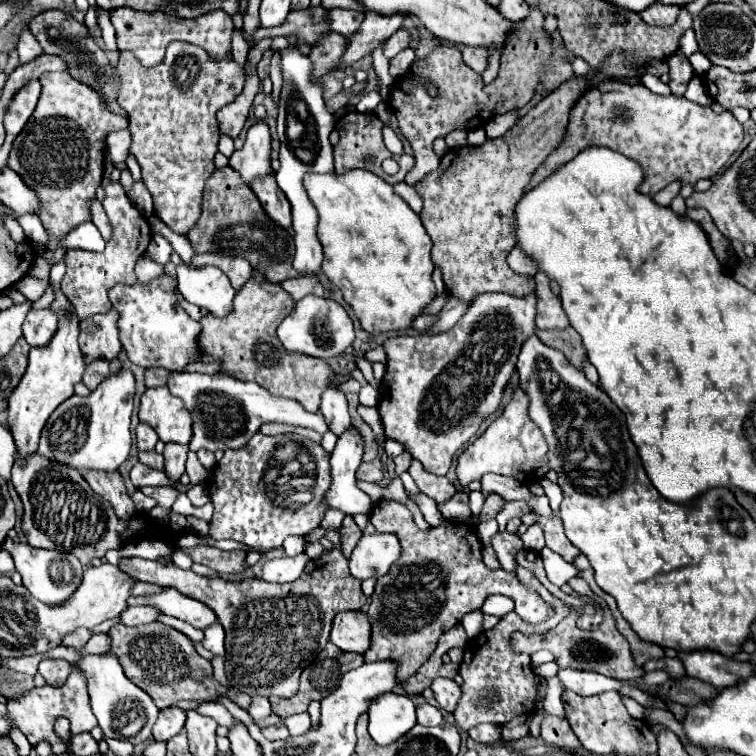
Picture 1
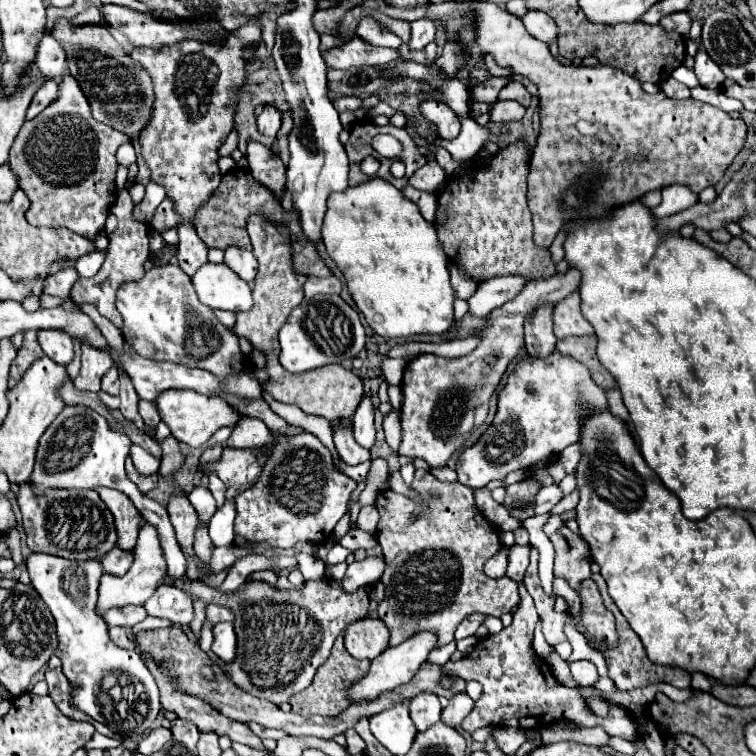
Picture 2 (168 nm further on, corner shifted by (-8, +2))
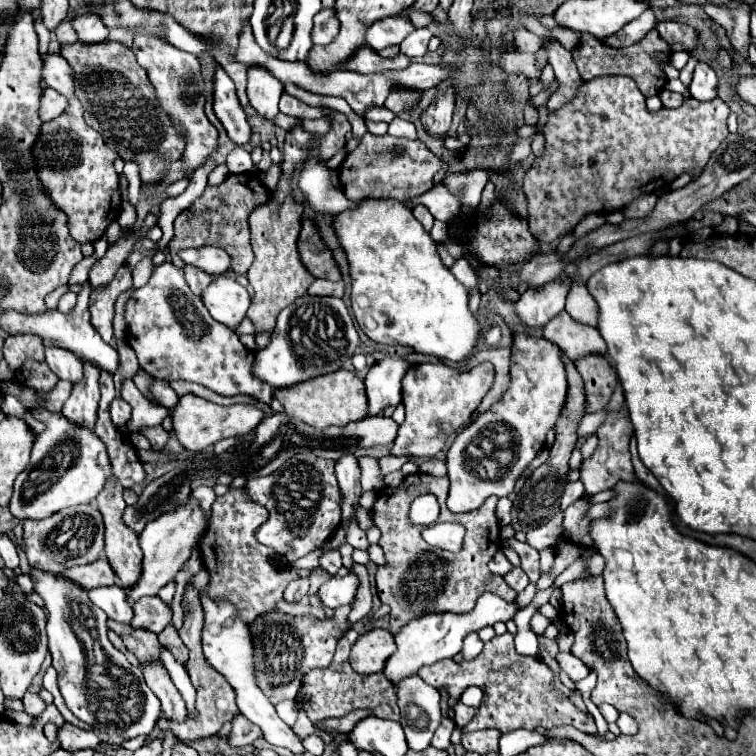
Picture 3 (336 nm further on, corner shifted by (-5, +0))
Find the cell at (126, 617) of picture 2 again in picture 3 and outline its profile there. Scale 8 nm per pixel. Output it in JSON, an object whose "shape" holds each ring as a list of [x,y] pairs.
{"shape":[[[111,585],[111,587],[97,587],[89,591],[89,599],[93,605],[103,609],[109,619],[119,621],[119,623],[129,623],[133,619],[133,609],[127,603],[127,595],[121,587]]]}

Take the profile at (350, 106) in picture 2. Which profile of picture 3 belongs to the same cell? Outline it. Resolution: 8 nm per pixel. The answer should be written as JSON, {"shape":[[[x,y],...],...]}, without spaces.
{"shape":[[[283,93],[281,101],[279,101],[279,111],[285,115],[293,115],[293,117],[305,117],[305,119],[317,119],[323,117],[323,109],[319,107],[309,107],[305,103],[301,103],[297,97]]]}

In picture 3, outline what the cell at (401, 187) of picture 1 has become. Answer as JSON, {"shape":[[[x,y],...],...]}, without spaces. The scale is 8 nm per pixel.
{"shape":[[[417,205],[417,207],[413,209],[413,215],[415,215],[415,219],[423,225],[425,231],[431,231],[431,227],[433,227],[433,215],[427,211],[427,207]]]}

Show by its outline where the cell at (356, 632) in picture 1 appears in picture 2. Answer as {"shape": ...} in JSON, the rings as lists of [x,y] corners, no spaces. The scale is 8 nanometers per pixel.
{"shape":[[[358,619],[352,621],[344,631],[344,643],[352,657],[374,659],[388,647],[388,627],[380,619]]]}

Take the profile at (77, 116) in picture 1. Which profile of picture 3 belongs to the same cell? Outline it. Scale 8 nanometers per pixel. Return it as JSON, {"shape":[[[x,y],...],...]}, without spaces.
{"shape":[[[73,97],[65,115],[43,123],[33,155],[39,165],[41,183],[57,207],[69,215],[69,233],[79,243],[95,243],[103,237],[107,225],[121,213],[119,175],[113,169],[117,153],[83,119],[83,107]]]}

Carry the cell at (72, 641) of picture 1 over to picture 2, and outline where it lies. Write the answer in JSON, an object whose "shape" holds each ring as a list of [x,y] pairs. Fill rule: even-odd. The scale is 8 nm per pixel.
{"shape":[[[30,553],[30,557],[26,559],[26,567],[32,579],[32,587],[44,599],[44,603],[48,605],[48,609],[52,611],[56,619],[56,631],[58,631],[58,641],[60,641],[56,655],[62,659],[64,675],[74,685],[72,703],[78,709],[82,709],[86,715],[90,715],[94,721],[104,723],[106,719],[102,715],[102,705],[98,701],[102,679],[112,673],[114,675],[126,673],[130,677],[136,677],[144,685],[144,691],[150,701],[148,703],[150,713],[152,717],[156,717],[160,713],[158,687],[144,659],[136,651],[116,647],[108,637],[108,627],[104,619],[98,617],[96,613],[96,599],[98,599],[96,589],[98,589],[98,581],[102,575],[102,563],[96,559],[72,561],[72,559],[64,559],[64,557],[56,557],[48,553]],[[106,667],[114,667],[114,669],[106,671]]]}

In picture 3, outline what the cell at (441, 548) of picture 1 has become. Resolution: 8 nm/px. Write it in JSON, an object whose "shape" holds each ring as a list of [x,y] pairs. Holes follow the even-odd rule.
{"shape":[[[425,473],[407,475],[399,487],[383,487],[373,505],[373,521],[381,529],[381,541],[387,567],[379,567],[377,571],[377,595],[383,603],[391,607],[391,633],[417,619],[429,611],[451,611],[451,613],[469,613],[479,595],[485,591],[493,591],[503,599],[515,599],[517,593],[505,583],[503,577],[493,575],[487,567],[495,551],[499,549],[501,525],[495,517],[497,497],[489,497],[477,511],[473,513],[451,513],[445,505],[449,481],[447,477],[433,477]],[[431,493],[437,497],[441,505],[439,521],[453,521],[465,527],[465,543],[459,553],[449,553],[443,549],[435,549],[421,539],[421,525],[409,523],[409,505],[415,497]]]}

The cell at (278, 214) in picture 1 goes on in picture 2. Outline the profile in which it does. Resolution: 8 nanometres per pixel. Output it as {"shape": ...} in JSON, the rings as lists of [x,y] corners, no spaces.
{"shape":[[[248,141],[246,157],[252,177],[260,181],[264,187],[268,187],[272,193],[276,193],[276,199],[282,199],[286,191],[286,181],[284,181],[286,167],[282,159],[256,141]]]}

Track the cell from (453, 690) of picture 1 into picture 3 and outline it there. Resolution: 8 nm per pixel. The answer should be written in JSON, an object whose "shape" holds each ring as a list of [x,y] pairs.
{"shape":[[[443,719],[441,725],[439,725],[439,729],[435,731],[435,735],[431,739],[431,747],[435,747],[435,749],[447,749],[451,745],[449,737],[451,737],[453,727],[455,727],[453,719]]]}

